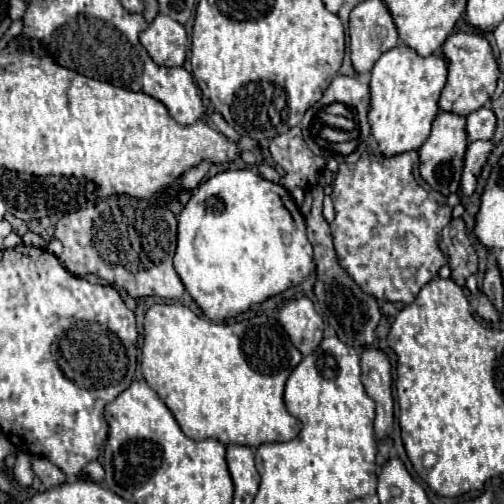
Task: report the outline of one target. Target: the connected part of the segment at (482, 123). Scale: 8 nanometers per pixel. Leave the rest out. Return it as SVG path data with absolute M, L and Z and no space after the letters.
M489 106L479 108L477 112L467 116L467 124L465 124L465 132L469 142L475 140L491 140L493 132L495 132L495 114Z

